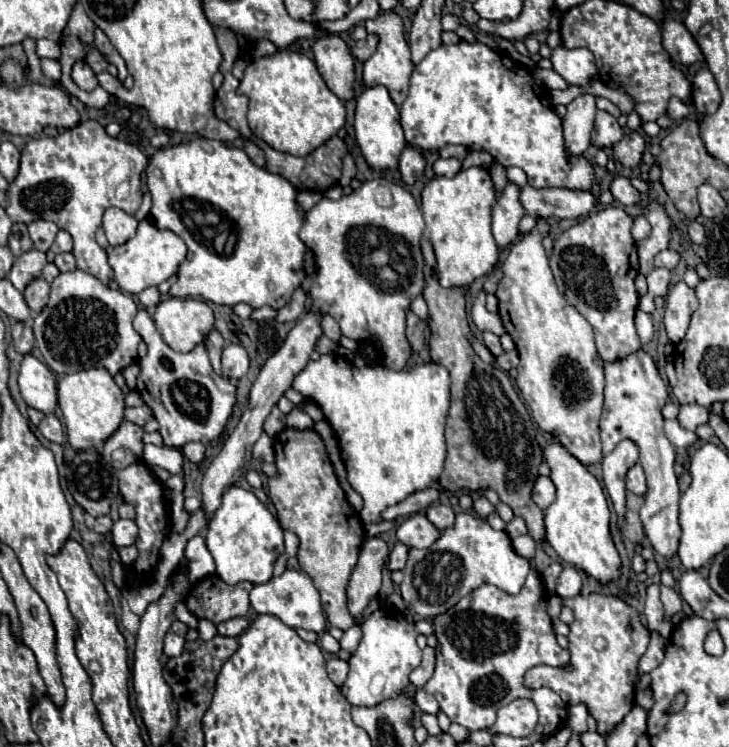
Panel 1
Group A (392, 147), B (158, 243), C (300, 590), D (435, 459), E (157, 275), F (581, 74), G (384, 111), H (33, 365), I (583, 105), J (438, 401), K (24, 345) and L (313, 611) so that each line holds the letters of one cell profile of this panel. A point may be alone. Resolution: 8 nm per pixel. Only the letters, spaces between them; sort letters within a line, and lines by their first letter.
A G
B E
C L
D J
F
H
I
K

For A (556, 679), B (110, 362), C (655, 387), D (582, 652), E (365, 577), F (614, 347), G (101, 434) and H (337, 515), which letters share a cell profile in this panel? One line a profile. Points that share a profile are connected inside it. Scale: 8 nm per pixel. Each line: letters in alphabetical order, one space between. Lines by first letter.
A D
B
C
E
F
G
H

